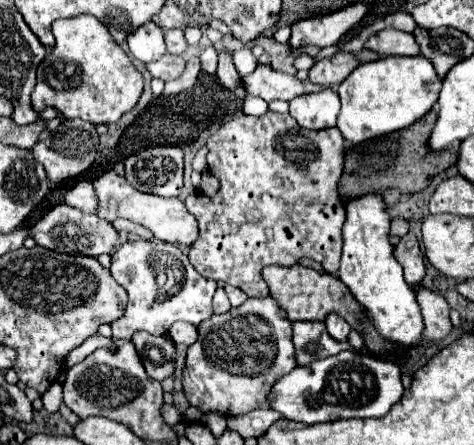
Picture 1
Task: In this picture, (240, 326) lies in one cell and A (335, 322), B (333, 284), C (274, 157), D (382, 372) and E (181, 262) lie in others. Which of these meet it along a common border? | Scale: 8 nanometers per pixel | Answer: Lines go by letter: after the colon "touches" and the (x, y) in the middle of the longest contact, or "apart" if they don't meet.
A: apart
B: touches (280, 307)
C: touches (258, 297)
D: touches (275, 383)
E: touches (206, 319)

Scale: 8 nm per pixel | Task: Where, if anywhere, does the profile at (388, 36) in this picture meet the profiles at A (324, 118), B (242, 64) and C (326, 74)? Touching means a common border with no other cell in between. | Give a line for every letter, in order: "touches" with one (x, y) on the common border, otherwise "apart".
A: apart
B: apart
C: touches (373, 51)

